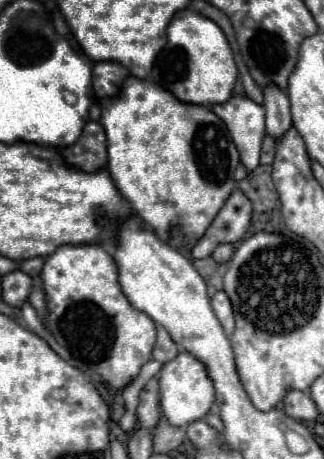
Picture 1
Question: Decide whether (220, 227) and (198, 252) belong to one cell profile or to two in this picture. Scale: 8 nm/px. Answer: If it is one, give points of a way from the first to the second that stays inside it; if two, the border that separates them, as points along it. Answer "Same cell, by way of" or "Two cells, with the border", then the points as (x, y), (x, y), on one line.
Same cell, by way of (213, 242)

